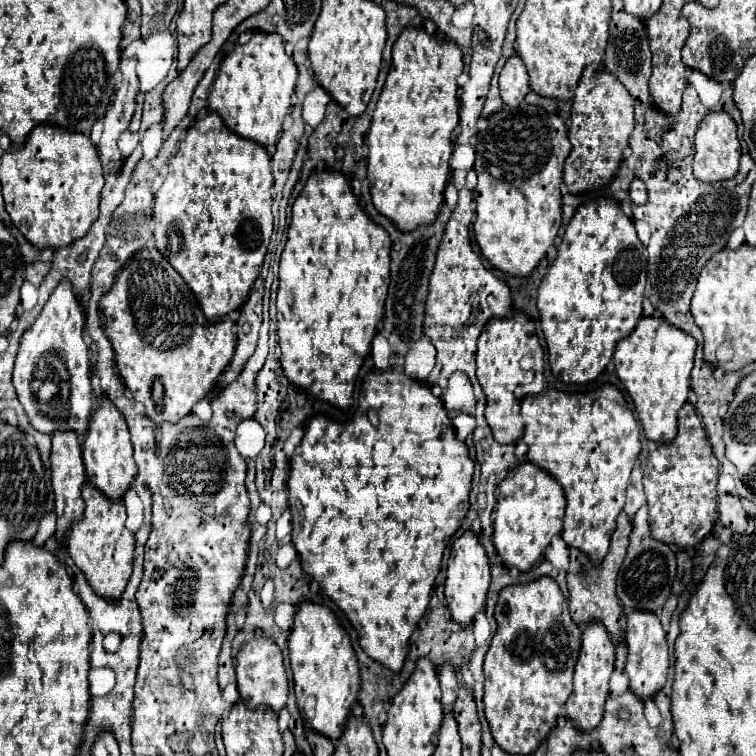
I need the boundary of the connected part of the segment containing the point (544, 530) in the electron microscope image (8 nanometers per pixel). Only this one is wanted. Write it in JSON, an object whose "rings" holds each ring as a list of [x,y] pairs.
{"rings":[[[521,463],[501,483],[497,493],[495,521],[493,521],[493,547],[507,567],[529,571],[543,559],[543,551],[551,539],[561,533],[565,517],[563,487],[543,469],[533,463]]]}

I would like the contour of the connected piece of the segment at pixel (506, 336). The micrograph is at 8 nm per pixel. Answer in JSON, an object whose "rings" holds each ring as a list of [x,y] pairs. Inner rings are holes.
{"rings":[[[527,317],[491,319],[477,341],[477,379],[483,387],[487,407],[485,419],[499,443],[517,443],[523,435],[525,423],[519,407],[523,397],[541,395],[543,383],[543,349],[535,335],[535,325]]]}

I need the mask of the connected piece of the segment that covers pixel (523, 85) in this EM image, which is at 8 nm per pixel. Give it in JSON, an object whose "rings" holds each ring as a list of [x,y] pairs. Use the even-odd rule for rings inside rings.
{"rings":[[[513,55],[501,75],[499,75],[499,91],[501,91],[501,99],[505,105],[509,105],[511,109],[517,109],[525,95],[529,93],[529,81],[527,81],[527,69],[523,65],[523,61],[519,59],[519,55]]]}

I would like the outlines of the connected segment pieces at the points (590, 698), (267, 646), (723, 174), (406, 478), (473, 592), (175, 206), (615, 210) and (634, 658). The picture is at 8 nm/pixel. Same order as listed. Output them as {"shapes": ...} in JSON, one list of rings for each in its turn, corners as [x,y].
{"shapes":[[[[591,623],[583,631],[583,643],[581,653],[575,665],[575,679],[573,679],[573,695],[565,703],[565,717],[571,717],[575,721],[575,727],[581,727],[585,731],[593,731],[601,717],[603,717],[603,705],[609,697],[609,679],[615,669],[615,645],[611,643],[607,631],[599,623]]],[[[253,637],[247,645],[243,645],[243,649],[237,655],[237,687],[239,687],[243,703],[249,709],[257,709],[257,707],[265,705],[271,711],[279,713],[285,707],[287,695],[289,695],[287,673],[285,673],[285,665],[283,665],[283,655],[271,639]]],[[[707,113],[701,121],[697,135],[695,135],[695,157],[693,157],[693,173],[697,181],[725,181],[737,175],[739,171],[739,157],[741,157],[741,145],[737,139],[737,125],[727,113]]],[[[387,369],[387,371],[373,370],[368,373],[363,380],[362,391],[363,399],[368,402],[369,409],[379,411],[379,419],[381,419],[379,431],[373,429],[373,425],[369,423],[365,413],[357,413],[357,421],[349,421],[343,425],[319,415],[307,423],[305,435],[303,435],[299,447],[295,449],[295,455],[291,459],[291,469],[289,469],[289,481],[287,481],[289,507],[291,507],[291,515],[293,515],[293,519],[291,519],[293,521],[293,545],[299,551],[303,571],[321,585],[323,593],[331,601],[337,603],[337,607],[345,613],[347,621],[355,627],[355,631],[359,635],[359,645],[363,647],[363,651],[373,661],[379,661],[379,663],[387,665],[387,669],[399,673],[399,669],[405,663],[407,651],[409,651],[409,637],[417,629],[419,621],[423,619],[423,615],[429,609],[431,589],[441,571],[445,547],[447,547],[449,539],[455,535],[455,531],[461,527],[461,521],[465,519],[465,515],[469,511],[473,461],[469,459],[467,445],[455,437],[453,425],[443,407],[443,401],[431,393],[431,387],[409,379],[405,373],[395,373],[395,371]]],[[[465,531],[451,549],[449,557],[449,567],[447,567],[447,583],[445,583],[445,599],[447,607],[451,611],[451,617],[459,623],[469,627],[475,621],[475,615],[485,609],[487,601],[487,589],[491,581],[491,569],[489,569],[489,559],[479,543],[479,537],[473,531]]],[[[207,113],[187,129],[177,155],[167,165],[165,183],[155,195],[155,249],[163,253],[173,269],[187,281],[209,321],[217,321],[219,317],[237,311],[243,301],[247,301],[249,291],[259,277],[273,233],[271,187],[273,173],[269,153],[255,141],[247,141],[227,129],[217,113]]],[[[607,197],[583,203],[565,229],[557,259],[543,277],[537,293],[537,309],[541,331],[547,341],[551,373],[563,383],[591,383],[607,367],[619,339],[627,337],[641,319],[641,303],[645,293],[645,247],[637,237],[633,221],[625,217],[621,207]]],[[[635,611],[627,617],[627,647],[629,647],[629,655],[627,655],[625,673],[629,675],[629,687],[641,701],[653,699],[663,689],[669,669],[667,639],[659,623],[659,617],[655,613]]]]}

